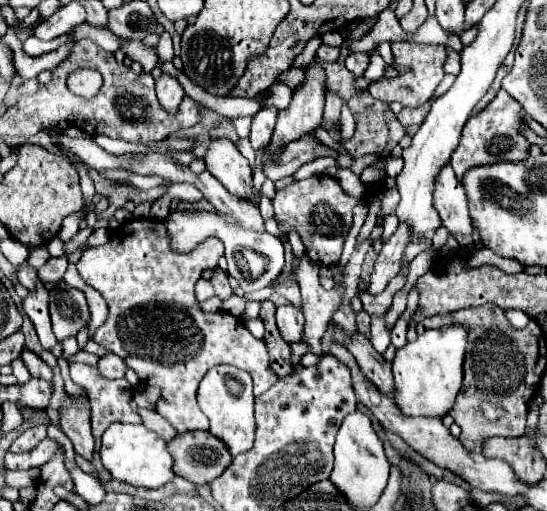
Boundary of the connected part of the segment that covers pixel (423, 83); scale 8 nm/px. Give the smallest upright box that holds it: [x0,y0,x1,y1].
[369,43,447,107]

